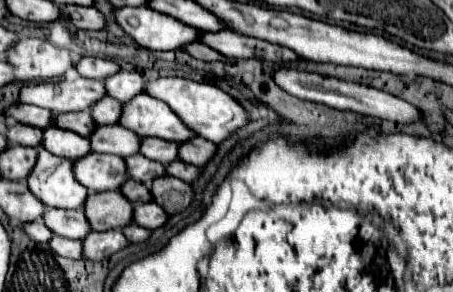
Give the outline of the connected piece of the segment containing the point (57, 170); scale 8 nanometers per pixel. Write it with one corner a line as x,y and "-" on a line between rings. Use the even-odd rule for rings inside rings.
37,147
37,163
27,177
27,185
47,207
77,209
83,207
87,197
85,187
73,179
71,159
51,155
41,147

